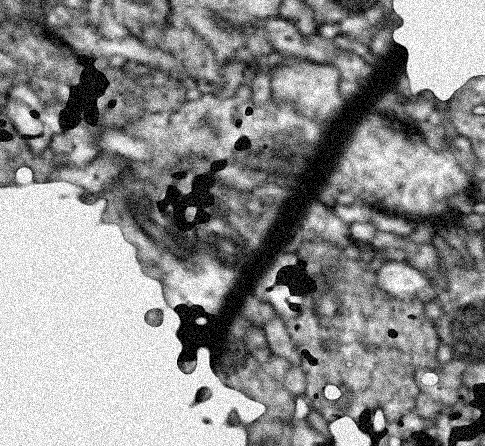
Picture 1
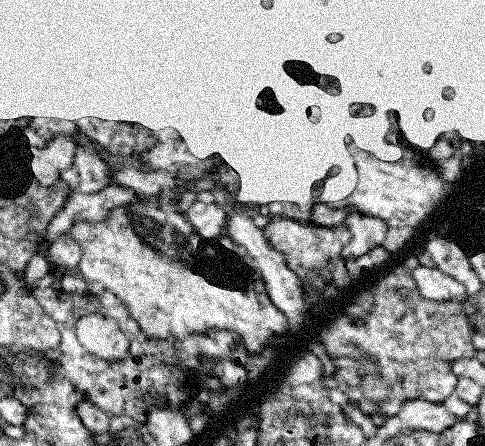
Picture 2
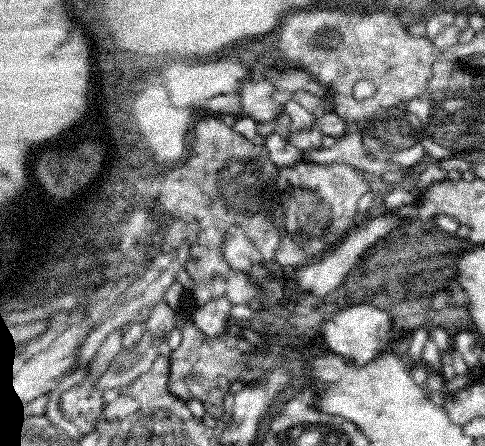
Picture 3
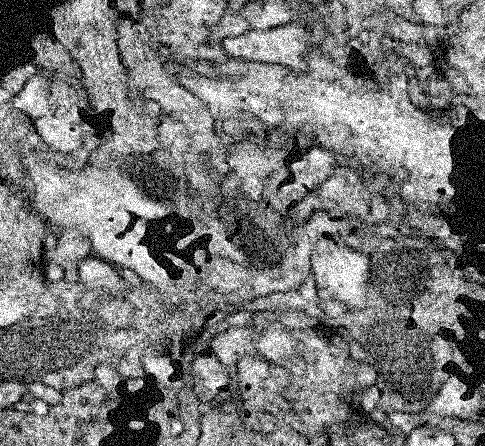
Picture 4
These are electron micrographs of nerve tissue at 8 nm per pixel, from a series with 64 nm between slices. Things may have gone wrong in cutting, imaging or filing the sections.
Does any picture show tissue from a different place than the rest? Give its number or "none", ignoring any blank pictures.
3

